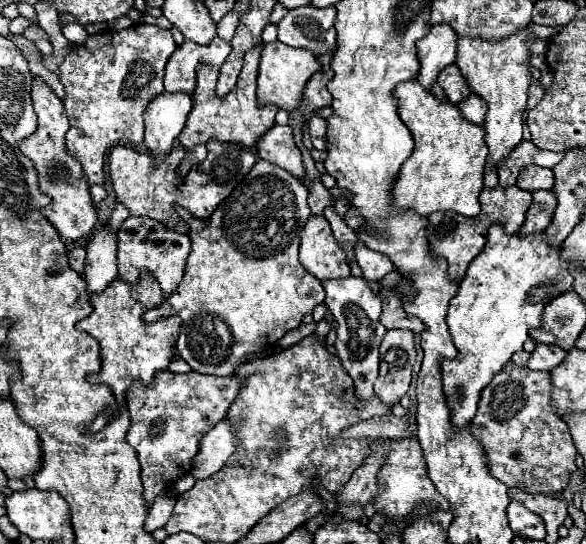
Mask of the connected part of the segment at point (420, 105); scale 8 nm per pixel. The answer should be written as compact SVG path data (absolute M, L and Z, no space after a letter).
M417 80L399 84L395 96L399 100L399 118L407 124L415 140L415 150L403 162L401 172L393 182L393 204L403 210L413 210L423 218L439 210L453 210L469 218L477 216L481 210L479 194L483 190L483 168L487 158L487 144L483 140L485 130L467 122L455 104L441 102L425 92Z

